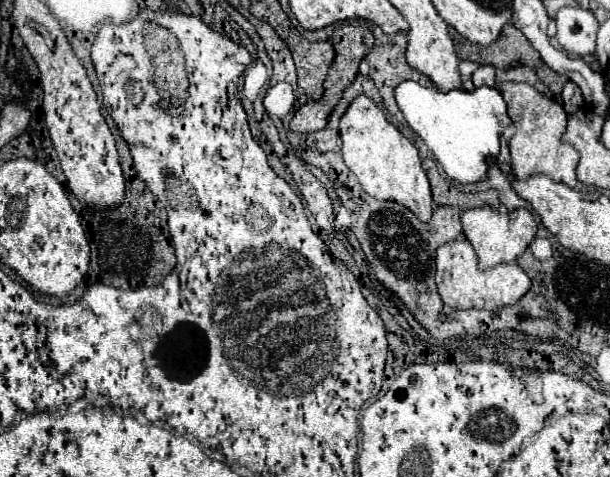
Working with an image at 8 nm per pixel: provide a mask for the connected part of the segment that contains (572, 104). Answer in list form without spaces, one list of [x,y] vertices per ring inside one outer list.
[[[566,82],[562,90],[562,98],[564,98],[564,108],[568,114],[574,114],[576,110],[580,110],[580,106],[584,106],[582,92],[578,90],[578,86],[574,86],[574,82]]]

